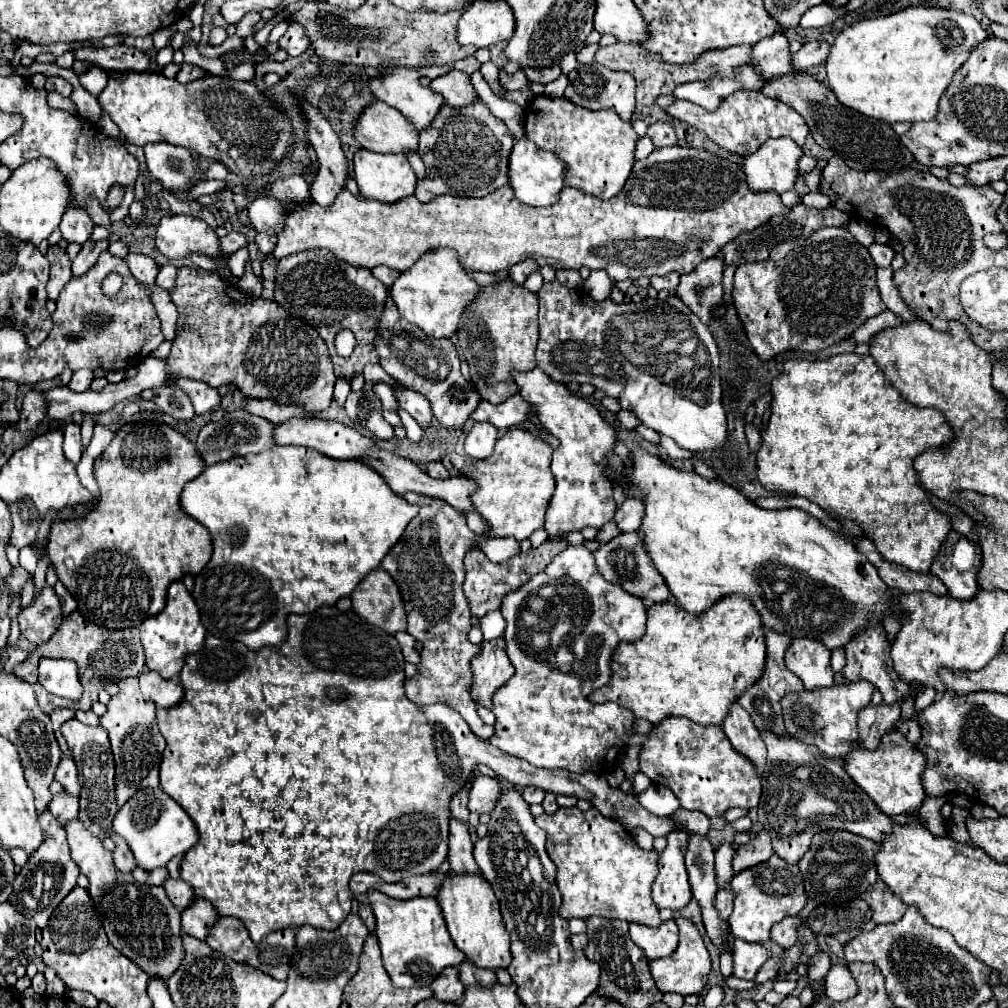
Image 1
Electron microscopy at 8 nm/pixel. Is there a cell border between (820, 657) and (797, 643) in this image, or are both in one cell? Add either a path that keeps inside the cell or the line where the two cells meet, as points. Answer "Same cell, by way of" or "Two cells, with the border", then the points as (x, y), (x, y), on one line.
Same cell, by way of (819, 646)

